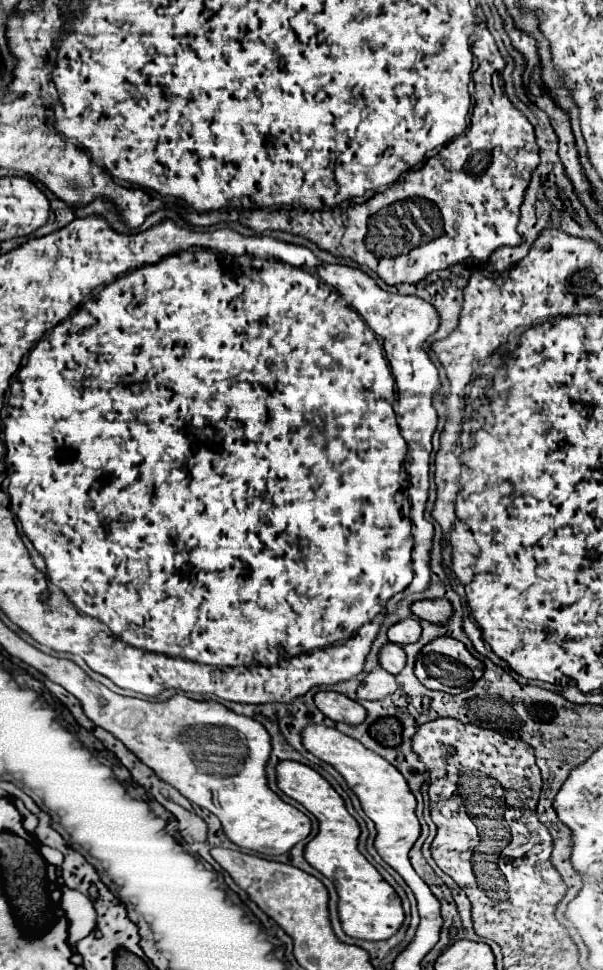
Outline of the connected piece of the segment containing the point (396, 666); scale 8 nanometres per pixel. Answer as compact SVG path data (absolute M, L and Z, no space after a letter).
M393 642L385 644L379 652L379 664L381 668L385 668L387 672L391 674L399 674L403 668L405 668L405 662L407 662L407 656L405 656L405 650Z

